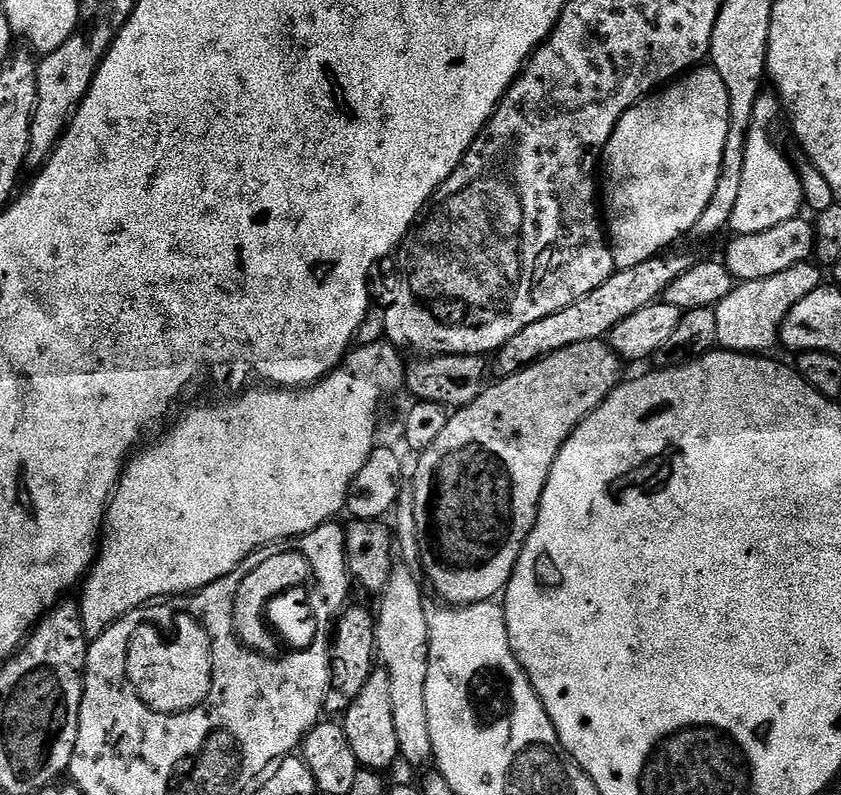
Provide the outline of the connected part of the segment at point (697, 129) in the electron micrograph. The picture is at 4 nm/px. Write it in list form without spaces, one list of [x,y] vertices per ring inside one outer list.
[[[700,66],[689,71],[683,78],[669,83],[663,90],[657,90],[644,99],[626,114],[616,124],[614,134],[608,139],[602,157],[602,216],[606,221],[606,235],[612,249],[612,263],[617,269],[638,266],[638,262],[646,262],[650,258],[661,255],[679,236],[687,237],[692,231],[694,222],[702,218],[702,210],[710,206],[710,197],[714,195],[714,186],[718,186],[718,178],[722,170],[722,154],[726,150],[726,134],[730,130],[730,94],[726,94],[726,82],[710,66]]]

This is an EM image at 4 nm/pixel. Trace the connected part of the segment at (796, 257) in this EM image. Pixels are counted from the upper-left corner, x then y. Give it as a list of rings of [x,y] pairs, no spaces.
[[[804,219],[782,222],[782,226],[774,226],[758,234],[733,235],[728,249],[722,255],[722,262],[728,268],[733,281],[770,278],[773,274],[782,274],[782,270],[790,270],[792,266],[809,263],[816,250],[816,230],[811,219]]]

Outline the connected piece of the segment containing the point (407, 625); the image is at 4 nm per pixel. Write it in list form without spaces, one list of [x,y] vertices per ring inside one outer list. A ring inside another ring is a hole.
[[[393,567],[380,600],[380,612],[376,622],[376,655],[379,663],[390,674],[390,698],[394,705],[394,730],[398,730],[398,746],[403,763],[420,768],[432,760],[430,722],[426,722],[426,670],[430,670],[428,653],[428,623],[426,622],[426,599],[420,589],[421,577],[408,568]]]

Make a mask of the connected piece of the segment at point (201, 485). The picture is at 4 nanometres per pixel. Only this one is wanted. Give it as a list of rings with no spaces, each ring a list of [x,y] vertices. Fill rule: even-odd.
[[[360,344],[349,351],[339,368],[335,368],[329,376],[325,376],[316,384],[297,389],[275,386],[249,387],[233,395],[236,396],[233,400],[220,400],[217,404],[196,404],[181,414],[180,421],[161,440],[156,440],[153,444],[145,443],[124,465],[120,482],[108,502],[108,514],[104,518],[102,543],[98,548],[96,562],[82,584],[84,597],[79,597],[78,603],[84,635],[89,641],[97,640],[111,624],[118,622],[134,609],[156,602],[152,600],[160,600],[163,596],[175,598],[186,596],[190,592],[201,592],[203,588],[210,586],[210,582],[218,582],[218,578],[233,572],[244,559],[254,554],[254,550],[267,548],[270,542],[287,542],[292,539],[295,541],[299,537],[308,536],[312,530],[318,530],[318,526],[335,521],[339,517],[336,515],[345,511],[348,491],[354,478],[358,478],[358,470],[366,466],[366,458],[370,458],[370,454],[378,446],[376,427],[380,424],[380,403],[390,399],[399,388],[405,387],[406,360],[400,356],[403,356],[401,349],[394,344]]]

